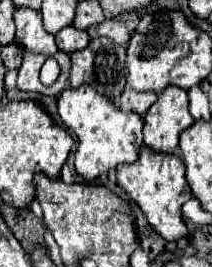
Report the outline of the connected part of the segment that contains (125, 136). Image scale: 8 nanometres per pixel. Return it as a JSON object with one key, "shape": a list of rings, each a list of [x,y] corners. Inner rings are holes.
{"shape":[[[79,86],[79,88],[67,88],[59,94],[57,100],[59,106],[59,116],[61,120],[75,132],[75,136],[79,138],[79,146],[75,152],[75,170],[79,176],[83,176],[85,180],[93,180],[99,178],[103,172],[117,168],[119,164],[131,164],[137,160],[139,156],[139,148],[143,146],[143,120],[139,114],[135,112],[123,112],[119,110],[109,98],[105,98],[103,94],[99,94],[95,88],[91,86]]]}

